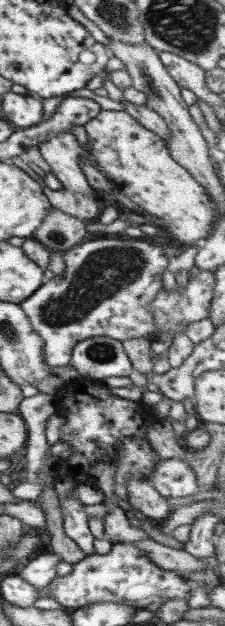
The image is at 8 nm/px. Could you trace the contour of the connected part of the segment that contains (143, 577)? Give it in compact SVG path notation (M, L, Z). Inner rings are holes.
M133 542L113 544L109 552L85 556L81 561L72 564L72 568L69 574L56 575L45 587L41 587L36 599L49 593L67 610L92 603L122 603L145 609L151 603L160 606L168 599L186 600L191 590L181 573L157 567Z

